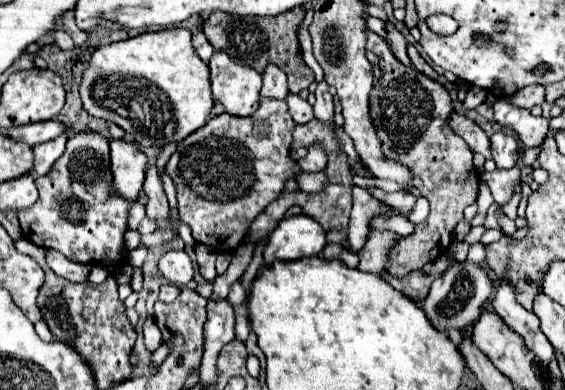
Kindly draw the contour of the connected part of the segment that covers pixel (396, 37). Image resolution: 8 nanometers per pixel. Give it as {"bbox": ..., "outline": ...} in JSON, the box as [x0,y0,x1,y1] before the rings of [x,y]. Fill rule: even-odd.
{"bbox":[387,26,409,66],"outline":[[[387,26],[387,42],[389,42],[389,46],[391,46],[391,50],[393,50],[393,54],[401,60],[401,62],[405,62],[407,66],[409,66],[409,56],[407,56],[407,40],[405,40],[405,36],[395,28],[395,26]]]}

